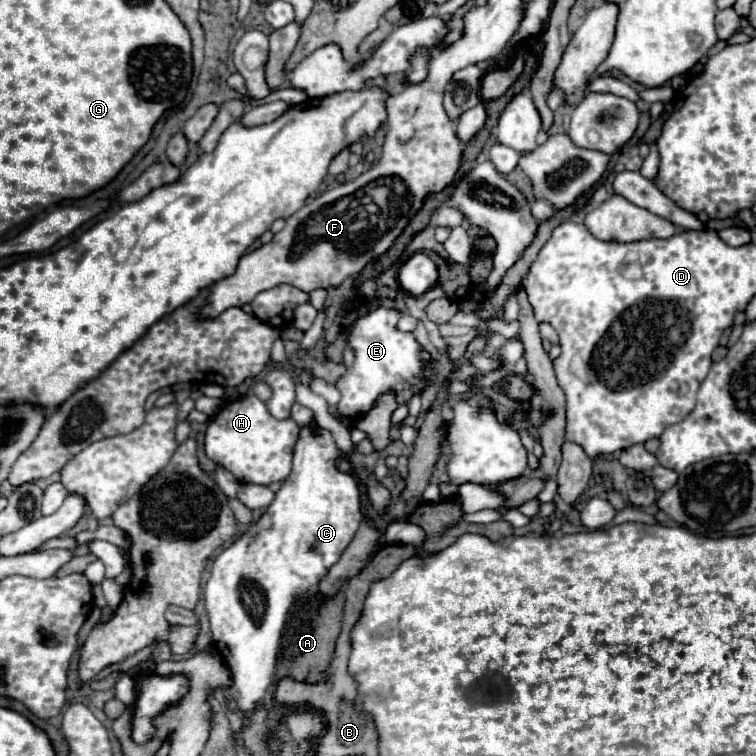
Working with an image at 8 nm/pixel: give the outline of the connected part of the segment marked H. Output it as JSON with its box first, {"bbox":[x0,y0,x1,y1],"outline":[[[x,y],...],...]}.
{"bbox":[206,394,298,484],"outline":[[[254,394],[226,404],[206,428],[206,456],[230,470],[240,482],[272,484],[290,474],[292,454],[298,438],[298,424],[292,418],[274,420],[266,404]]]}

